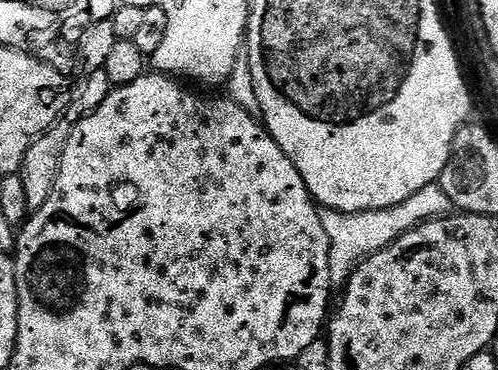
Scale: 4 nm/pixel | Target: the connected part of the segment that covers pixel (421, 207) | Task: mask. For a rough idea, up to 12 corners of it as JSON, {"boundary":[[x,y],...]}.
{"boundary":[[439,182],[402,205],[362,213],[321,210],[330,277],[427,220],[453,214]]}

